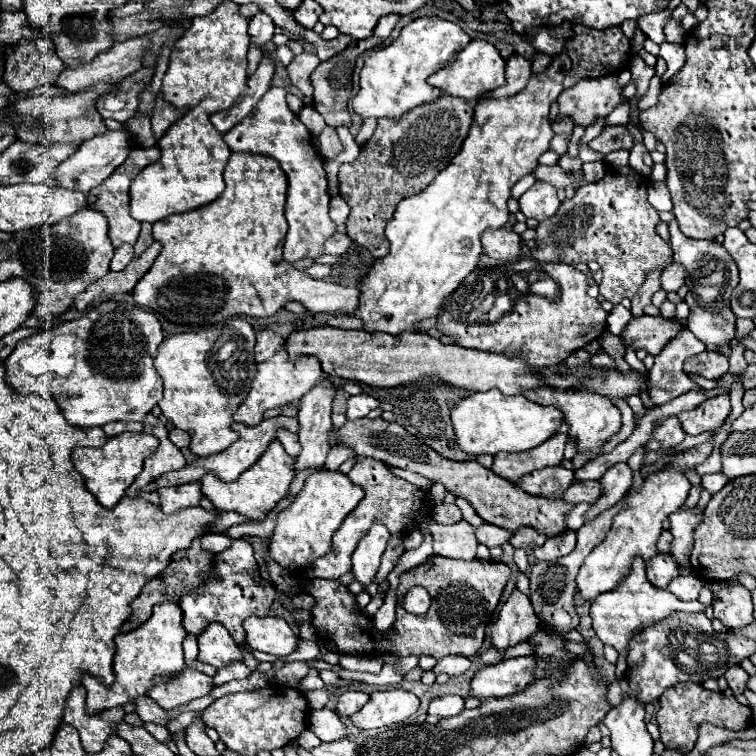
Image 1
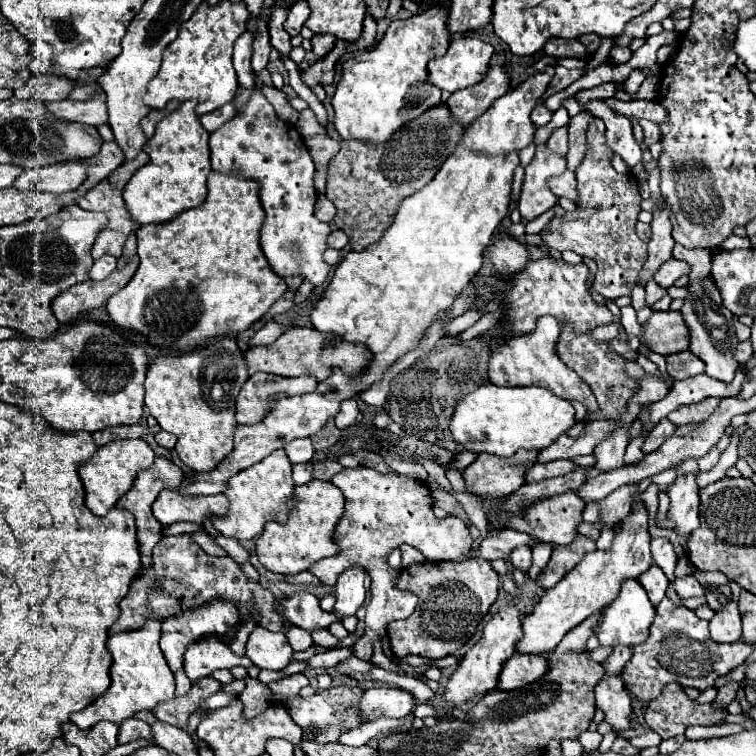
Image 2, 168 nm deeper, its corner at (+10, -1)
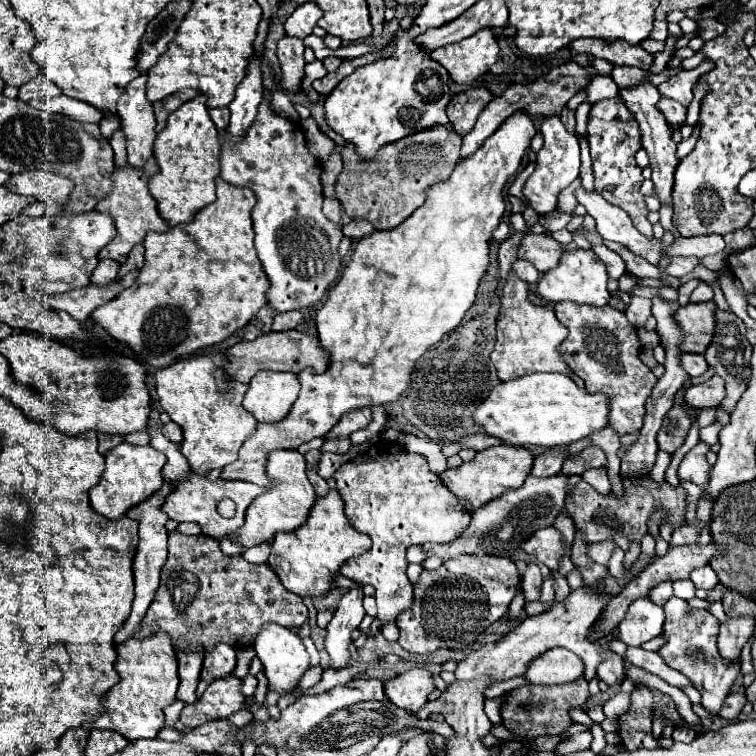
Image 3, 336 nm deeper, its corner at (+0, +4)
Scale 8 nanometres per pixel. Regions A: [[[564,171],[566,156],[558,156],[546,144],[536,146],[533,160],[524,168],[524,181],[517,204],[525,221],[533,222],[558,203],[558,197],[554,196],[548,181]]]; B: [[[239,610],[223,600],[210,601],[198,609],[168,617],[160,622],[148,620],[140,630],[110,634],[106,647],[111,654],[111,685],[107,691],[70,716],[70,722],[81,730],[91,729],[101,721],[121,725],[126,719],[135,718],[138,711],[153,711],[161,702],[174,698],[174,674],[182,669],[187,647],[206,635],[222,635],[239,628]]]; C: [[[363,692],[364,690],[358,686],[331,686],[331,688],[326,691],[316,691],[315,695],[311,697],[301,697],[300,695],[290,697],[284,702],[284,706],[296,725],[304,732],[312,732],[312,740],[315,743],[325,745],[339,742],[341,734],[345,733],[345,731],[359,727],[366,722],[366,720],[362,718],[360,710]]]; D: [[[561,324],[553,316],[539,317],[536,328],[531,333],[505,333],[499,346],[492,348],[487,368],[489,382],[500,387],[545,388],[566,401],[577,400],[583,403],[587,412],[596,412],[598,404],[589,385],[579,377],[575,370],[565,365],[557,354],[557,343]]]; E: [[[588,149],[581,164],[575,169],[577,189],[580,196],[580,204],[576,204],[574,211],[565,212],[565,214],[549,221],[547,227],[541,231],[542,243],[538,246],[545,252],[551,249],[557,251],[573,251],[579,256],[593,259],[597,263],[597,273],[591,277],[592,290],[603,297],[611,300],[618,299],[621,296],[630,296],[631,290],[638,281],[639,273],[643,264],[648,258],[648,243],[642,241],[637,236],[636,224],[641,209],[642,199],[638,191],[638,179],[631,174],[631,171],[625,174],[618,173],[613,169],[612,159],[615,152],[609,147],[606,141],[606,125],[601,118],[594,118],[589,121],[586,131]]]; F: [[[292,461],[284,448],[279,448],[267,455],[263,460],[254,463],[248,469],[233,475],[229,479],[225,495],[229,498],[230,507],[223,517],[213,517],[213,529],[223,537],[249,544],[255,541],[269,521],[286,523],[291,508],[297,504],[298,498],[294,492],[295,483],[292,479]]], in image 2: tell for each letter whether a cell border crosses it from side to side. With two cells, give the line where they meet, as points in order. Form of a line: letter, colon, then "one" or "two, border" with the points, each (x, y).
A: one
B: two, border (162, 622), (159, 638), (160, 653), (174, 673)
C: one
D: one
E: one
F: one

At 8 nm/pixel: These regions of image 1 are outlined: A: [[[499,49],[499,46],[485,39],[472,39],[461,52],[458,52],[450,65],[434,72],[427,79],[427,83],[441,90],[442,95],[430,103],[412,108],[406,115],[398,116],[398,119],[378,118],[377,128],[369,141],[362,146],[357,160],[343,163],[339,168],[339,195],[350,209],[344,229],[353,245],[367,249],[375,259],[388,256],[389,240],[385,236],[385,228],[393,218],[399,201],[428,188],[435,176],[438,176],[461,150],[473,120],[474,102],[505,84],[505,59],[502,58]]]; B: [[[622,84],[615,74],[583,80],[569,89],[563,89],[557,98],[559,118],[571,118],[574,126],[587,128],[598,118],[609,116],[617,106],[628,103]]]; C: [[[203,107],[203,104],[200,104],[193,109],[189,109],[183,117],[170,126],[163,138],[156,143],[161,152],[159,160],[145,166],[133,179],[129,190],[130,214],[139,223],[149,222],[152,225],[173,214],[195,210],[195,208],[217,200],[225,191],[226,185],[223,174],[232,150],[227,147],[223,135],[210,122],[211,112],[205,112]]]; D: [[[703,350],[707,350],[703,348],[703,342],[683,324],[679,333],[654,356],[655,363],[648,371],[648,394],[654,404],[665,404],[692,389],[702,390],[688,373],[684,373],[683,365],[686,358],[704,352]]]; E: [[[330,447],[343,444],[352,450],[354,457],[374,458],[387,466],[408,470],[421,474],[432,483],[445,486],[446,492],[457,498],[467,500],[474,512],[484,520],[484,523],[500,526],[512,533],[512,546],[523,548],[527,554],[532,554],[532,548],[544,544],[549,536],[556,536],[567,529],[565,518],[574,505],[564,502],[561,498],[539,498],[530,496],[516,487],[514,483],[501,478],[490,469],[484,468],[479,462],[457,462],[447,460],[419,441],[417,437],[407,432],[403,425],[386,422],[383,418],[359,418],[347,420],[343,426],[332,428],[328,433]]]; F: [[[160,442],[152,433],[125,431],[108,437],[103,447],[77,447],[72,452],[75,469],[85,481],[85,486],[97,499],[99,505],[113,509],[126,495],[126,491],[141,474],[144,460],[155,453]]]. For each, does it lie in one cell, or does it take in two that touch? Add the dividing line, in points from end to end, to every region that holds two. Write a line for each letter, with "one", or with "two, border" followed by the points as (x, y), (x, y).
A: two, border (442, 93), (444, 92), (473, 102)
B: one
C: one
D: one
E: two, border (512, 533), (520, 526), (526, 525), (536, 527), (547, 536)
F: one

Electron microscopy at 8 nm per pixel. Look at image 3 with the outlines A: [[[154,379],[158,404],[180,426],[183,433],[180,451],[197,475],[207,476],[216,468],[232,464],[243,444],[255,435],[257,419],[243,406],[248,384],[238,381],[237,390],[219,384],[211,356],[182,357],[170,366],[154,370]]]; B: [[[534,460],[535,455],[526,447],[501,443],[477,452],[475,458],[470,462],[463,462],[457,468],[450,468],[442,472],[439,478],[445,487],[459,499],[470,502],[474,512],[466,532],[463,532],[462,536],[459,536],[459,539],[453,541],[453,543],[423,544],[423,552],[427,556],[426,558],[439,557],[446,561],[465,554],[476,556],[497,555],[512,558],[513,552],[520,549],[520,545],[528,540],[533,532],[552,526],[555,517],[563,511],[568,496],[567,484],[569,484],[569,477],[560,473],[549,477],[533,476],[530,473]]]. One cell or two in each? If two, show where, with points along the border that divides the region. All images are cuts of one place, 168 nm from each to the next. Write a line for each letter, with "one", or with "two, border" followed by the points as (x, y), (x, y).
A: one
B: two, border (529, 472), (518, 487), (509, 488), (497, 497), (474, 509)

